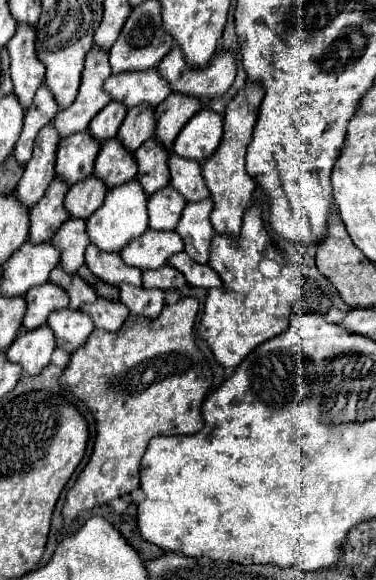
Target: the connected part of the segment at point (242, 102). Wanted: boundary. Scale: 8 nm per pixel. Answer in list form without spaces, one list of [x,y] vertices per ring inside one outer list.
[[[259,82],[241,88],[233,96],[233,100],[225,108],[225,116],[223,116],[225,132],[223,132],[221,144],[215,150],[215,154],[203,162],[203,178],[215,200],[215,208],[211,212],[211,222],[213,222],[215,232],[219,232],[219,234],[237,236],[237,232],[241,230],[243,214],[245,214],[245,210],[251,202],[253,190],[255,190],[255,180],[251,180],[251,176],[247,176],[249,172],[245,168],[245,152],[247,152],[247,146],[253,136],[253,126],[257,122],[261,100],[263,100],[263,88],[259,86]]]

